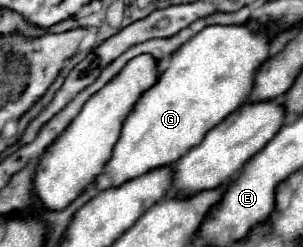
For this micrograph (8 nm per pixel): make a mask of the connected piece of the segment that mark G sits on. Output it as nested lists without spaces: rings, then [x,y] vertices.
[[[209,26],[185,42],[173,56],[169,66],[159,74],[157,82],[145,90],[131,112],[127,114],[113,154],[105,164],[103,174],[111,176],[111,186],[117,188],[133,178],[139,178],[155,168],[165,168],[175,164],[187,150],[201,144],[205,134],[223,122],[231,112],[235,112],[247,98],[253,88],[253,76],[259,64],[269,54],[269,34],[257,32],[257,28],[245,26]]]

